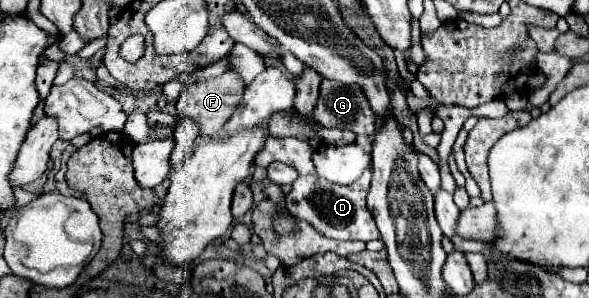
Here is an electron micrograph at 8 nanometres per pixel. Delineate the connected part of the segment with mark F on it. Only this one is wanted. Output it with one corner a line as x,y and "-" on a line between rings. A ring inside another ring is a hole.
232,69
224,71
222,75
214,77
214,79
206,79
206,81
198,81
190,87
184,87
184,91
178,97
176,103
176,111
178,111
178,119
196,119
200,123
200,135
202,137
216,137
224,123
228,123
228,119
232,117
232,113
236,111
236,103
240,103
240,97
244,95
244,81
240,81
240,77
236,77
236,73
232,73

